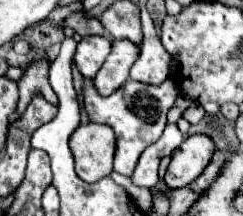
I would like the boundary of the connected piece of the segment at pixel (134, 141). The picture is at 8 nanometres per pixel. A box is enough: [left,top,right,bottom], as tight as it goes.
[84,78,178,176]

